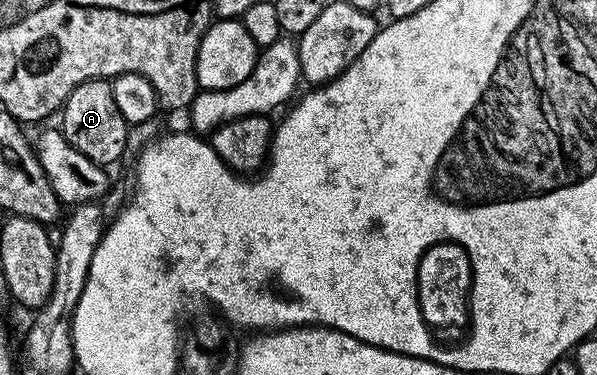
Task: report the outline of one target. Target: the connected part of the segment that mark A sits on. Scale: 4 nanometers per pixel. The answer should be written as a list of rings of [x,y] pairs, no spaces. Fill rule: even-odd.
[[[87,80],[66,98],[62,109],[64,140],[99,166],[112,164],[128,148],[130,125],[122,118],[114,102],[111,80]]]

